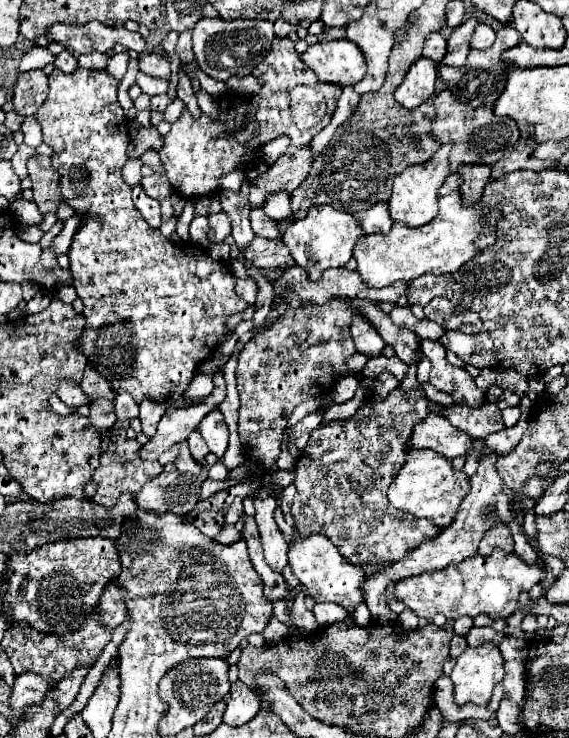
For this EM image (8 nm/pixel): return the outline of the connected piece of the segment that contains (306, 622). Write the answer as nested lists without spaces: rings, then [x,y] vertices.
[[[296,595],[296,597],[294,597],[292,615],[294,615],[294,623],[296,623],[296,627],[302,629],[304,633],[312,633],[312,631],[320,629],[318,623],[316,623],[316,619],[314,619],[314,613],[308,611],[306,605],[304,605],[304,595]]]

